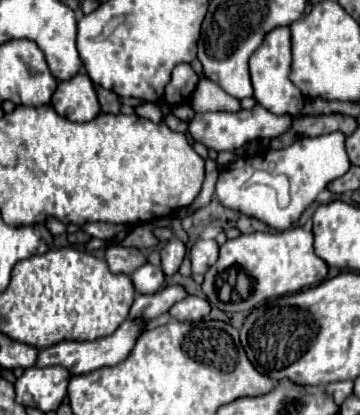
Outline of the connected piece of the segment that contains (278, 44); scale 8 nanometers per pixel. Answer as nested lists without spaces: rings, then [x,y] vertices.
[[[276,28],[272,30],[262,46],[252,54],[250,58],[250,76],[252,76],[252,88],[254,88],[254,100],[270,110],[272,114],[290,114],[292,118],[300,116],[304,108],[304,96],[302,92],[290,82],[290,30],[288,28]]]

